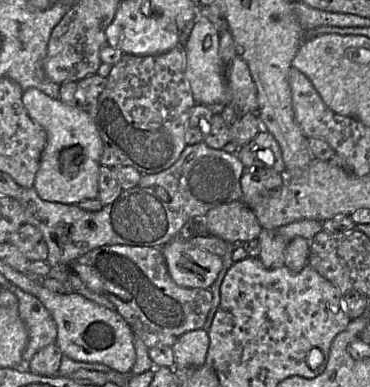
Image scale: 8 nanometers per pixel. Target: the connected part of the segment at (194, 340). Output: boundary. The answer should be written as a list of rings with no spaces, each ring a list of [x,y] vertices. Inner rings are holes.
[[[203,328],[182,334],[172,346],[173,369],[194,370],[205,364],[209,342],[209,332]]]

